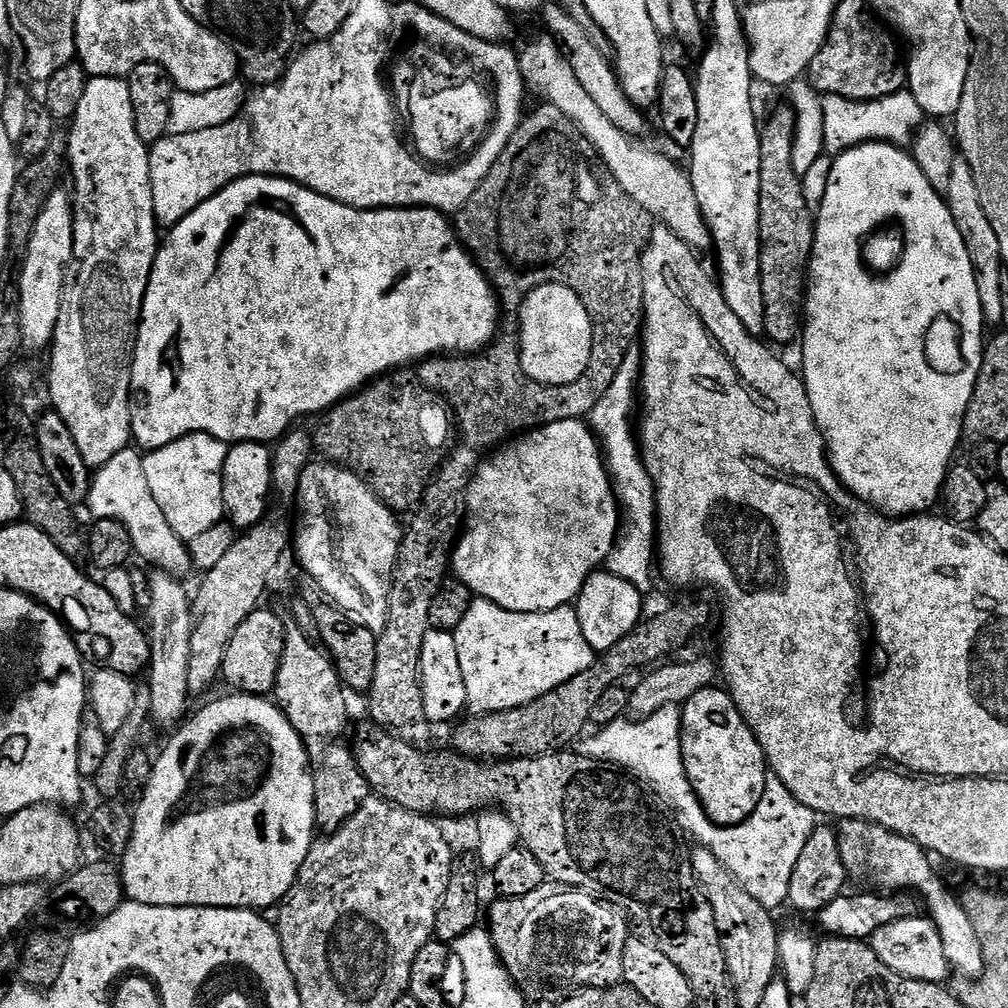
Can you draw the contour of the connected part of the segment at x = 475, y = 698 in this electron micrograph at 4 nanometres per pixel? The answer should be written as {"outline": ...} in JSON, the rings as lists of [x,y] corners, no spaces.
{"outline":[[[473,599],[470,610],[466,610],[466,618],[462,618],[462,622],[455,630],[456,645],[458,646],[458,666],[462,666],[462,682],[464,683],[464,699],[467,707],[473,713],[483,714],[485,712],[505,712],[506,710],[514,710],[526,706],[530,702],[534,702],[538,698],[542,698],[542,694],[550,694],[550,690],[554,690],[558,686],[562,686],[562,682],[570,682],[570,678],[574,678],[574,674],[582,674],[582,670],[586,670],[594,659],[594,653],[590,642],[586,642],[586,638],[582,634],[582,626],[576,617],[575,607],[559,608],[558,610],[546,610],[545,612],[511,612],[497,604],[491,604],[489,600]]]}

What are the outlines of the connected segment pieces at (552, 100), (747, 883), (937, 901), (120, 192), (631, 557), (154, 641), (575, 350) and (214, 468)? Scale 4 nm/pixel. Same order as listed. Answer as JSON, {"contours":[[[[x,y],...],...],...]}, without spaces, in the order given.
{"contours":[[[[544,34],[541,40],[519,49],[520,69],[525,85],[541,96],[544,104],[553,104],[569,122],[592,143],[592,148],[601,164],[608,169],[611,176],[622,186],[622,190],[636,205],[637,209],[649,212],[656,224],[665,224],[682,242],[689,244],[694,250],[712,248],[712,231],[708,229],[706,218],[702,214],[702,206],[698,206],[698,194],[694,194],[691,175],[684,172],[668,156],[654,152],[640,144],[635,137],[624,132],[598,110],[598,105],[590,99],[590,94],[582,90],[578,78],[574,78],[574,70],[570,70],[570,62],[560,50],[559,44],[551,35]]],[[[671,704],[662,706],[644,720],[621,718],[603,725],[597,731],[600,732],[597,736],[579,741],[579,755],[615,766],[645,785],[656,784],[655,795],[672,813],[677,828],[685,837],[693,836],[699,847],[710,850],[710,854],[714,854],[714,858],[726,866],[742,890],[746,890],[746,894],[750,894],[750,898],[757,900],[763,908],[777,910],[785,907],[790,894],[790,874],[794,874],[794,865],[806,846],[806,838],[810,838],[818,826],[817,813],[798,803],[783,782],[770,778],[750,822],[727,826],[716,824],[705,814],[684,769],[680,750],[681,711],[681,705]]],[[[869,820],[839,821],[838,835],[844,871],[851,879],[853,876],[864,883],[861,885],[888,894],[905,890],[915,894],[922,901],[923,907],[924,904],[928,907],[927,915],[936,933],[942,938],[949,969],[964,978],[978,978],[984,973],[984,955],[978,936],[974,934],[974,926],[961,906],[957,893],[952,893],[932,869],[933,861],[923,848],[919,848],[910,838],[886,830],[886,826],[872,824]]],[[[91,77],[68,132],[66,164],[70,172],[72,168],[74,246],[64,279],[62,310],[58,310],[58,326],[50,349],[52,361],[48,364],[51,407],[64,419],[66,426],[70,426],[70,434],[74,434],[74,442],[78,442],[78,451],[90,470],[110,462],[110,458],[129,447],[132,440],[132,355],[136,352],[140,311],[158,247],[149,151],[149,145],[144,144],[134,130],[134,106],[130,106],[127,79]]],[[[633,346],[631,350],[626,354],[626,362],[622,362],[622,370],[618,370],[618,374],[614,374],[614,382],[610,386],[610,390],[606,390],[606,394],[602,394],[602,402],[598,402],[598,406],[594,406],[594,410],[592,411],[592,415],[590,417],[590,427],[593,432],[596,434],[596,439],[600,441],[600,446],[602,449],[602,455],[608,465],[608,470],[612,478],[613,485],[616,489],[616,499],[618,501],[619,507],[622,509],[623,519],[626,521],[628,519],[628,525],[626,523],[623,525],[622,534],[617,535],[616,544],[613,545],[610,550],[610,554],[608,555],[608,562],[606,565],[607,571],[613,572],[615,576],[618,578],[622,578],[626,582],[630,582],[630,586],[634,586],[637,588],[641,594],[648,594],[648,591],[652,588],[652,572],[654,576],[654,565],[658,560],[658,549],[654,543],[656,539],[656,488],[652,484],[652,479],[650,478],[650,474],[644,468],[644,459],[640,456],[640,446],[637,440],[637,437],[634,435],[634,420],[632,416],[632,407],[637,407],[638,404],[638,381],[640,379],[640,361],[642,359],[642,352],[639,347]]],[[[163,570],[150,576],[150,606],[146,609],[148,645],[152,657],[146,669],[146,686],[150,690],[151,717],[162,724],[175,725],[189,711],[188,679],[190,678],[190,638],[192,637],[192,602],[190,592],[183,588],[177,577]]],[[[548,283],[527,293],[517,315],[519,362],[528,378],[540,385],[560,387],[576,382],[586,372],[593,350],[589,311],[569,287]]],[[[196,432],[153,449],[144,456],[143,469],[150,492],[161,507],[166,522],[180,540],[193,540],[223,521],[222,470],[228,450],[229,445],[223,440]]]]}

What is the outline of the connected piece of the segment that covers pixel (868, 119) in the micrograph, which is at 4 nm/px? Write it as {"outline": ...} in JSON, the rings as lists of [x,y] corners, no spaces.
{"outline":[[[905,90],[877,100],[847,100],[841,96],[824,96],[822,99],[822,134],[824,151],[835,158],[859,144],[883,142],[904,146],[916,135],[916,129],[925,123],[922,106]]]}

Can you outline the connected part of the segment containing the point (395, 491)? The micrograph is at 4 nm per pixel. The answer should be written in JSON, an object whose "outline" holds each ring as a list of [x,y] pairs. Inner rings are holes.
{"outline":[[[393,370],[383,376],[376,377],[375,380],[364,385],[358,392],[353,392],[351,396],[335,404],[323,413],[321,422],[317,428],[314,428],[314,448],[317,453],[324,452],[325,461],[338,464],[341,468],[347,468],[349,472],[355,472],[358,478],[366,482],[366,486],[376,495],[380,501],[397,514],[403,514],[404,511],[415,509],[420,501],[424,499],[424,491],[429,486],[429,481],[435,477],[439,467],[444,463],[450,452],[450,445],[454,440],[454,416],[447,404],[444,403],[444,397],[436,392],[425,388],[415,375],[408,370]]]}

